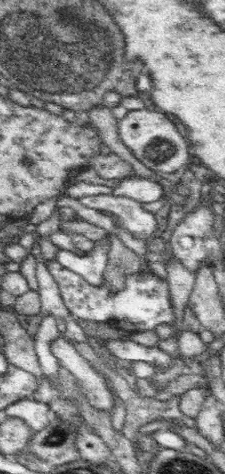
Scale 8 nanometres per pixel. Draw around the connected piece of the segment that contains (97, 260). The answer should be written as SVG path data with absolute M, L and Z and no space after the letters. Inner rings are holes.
M109 236L95 241L95 248L89 253L73 254L65 250L60 250L55 259L61 266L71 270L83 277L91 285L98 287L104 279L104 272L109 260L111 242Z

